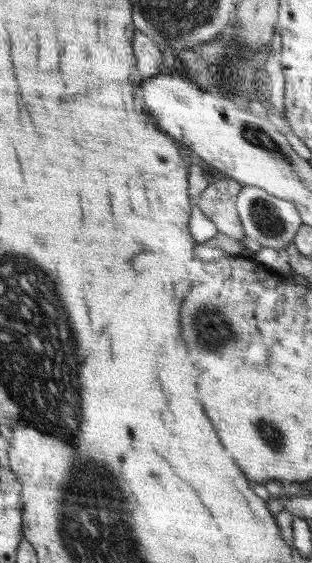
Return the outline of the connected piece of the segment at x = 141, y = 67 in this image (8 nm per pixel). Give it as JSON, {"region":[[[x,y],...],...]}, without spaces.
{"region":[[[138,29],[134,30],[132,50],[137,60],[138,72],[143,79],[163,72],[162,49]]]}

